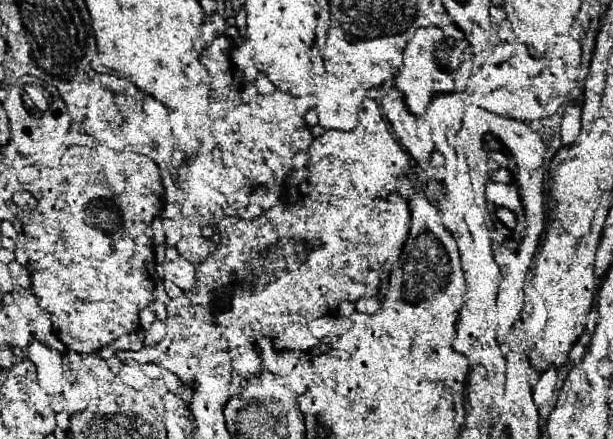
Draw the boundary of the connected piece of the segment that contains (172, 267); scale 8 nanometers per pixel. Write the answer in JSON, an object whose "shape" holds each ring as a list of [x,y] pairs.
{"shape":[[[180,257],[178,261],[164,261],[162,267],[164,267],[164,281],[174,283],[182,291],[192,289],[196,271],[194,271],[194,267],[192,267],[190,261],[186,261],[186,259]]]}

